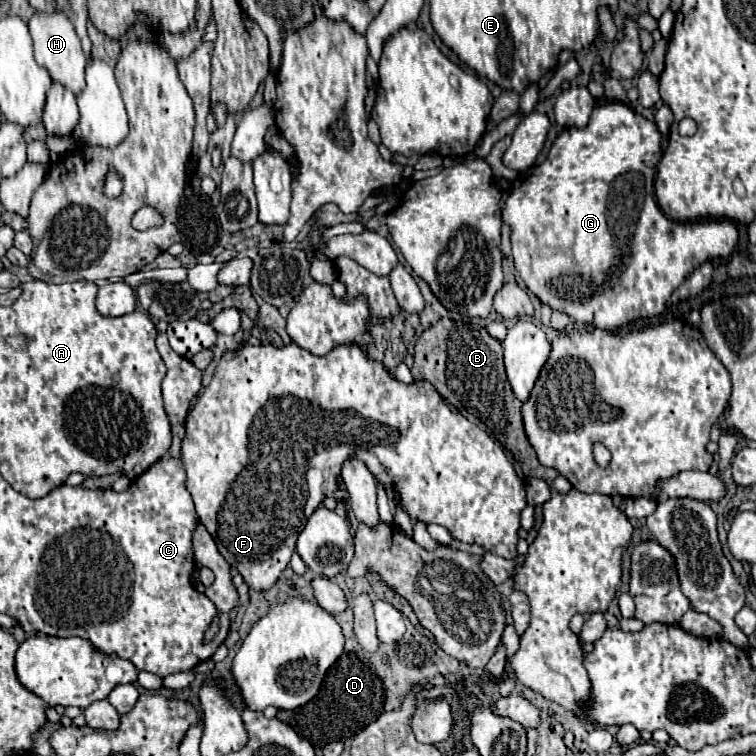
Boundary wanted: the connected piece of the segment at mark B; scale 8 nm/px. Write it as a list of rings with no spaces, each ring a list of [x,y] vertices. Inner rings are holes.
[[[441,319],[421,333],[415,343],[415,363],[411,367],[413,379],[423,379],[433,383],[433,387],[459,411],[467,411],[481,419],[491,435],[513,455],[521,465],[525,477],[537,477],[551,483],[557,471],[543,467],[525,435],[521,419],[521,401],[513,395],[505,367],[503,367],[503,347],[477,323],[463,323],[453,319]]]

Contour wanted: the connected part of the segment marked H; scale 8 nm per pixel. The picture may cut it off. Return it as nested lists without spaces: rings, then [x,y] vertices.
[[[37,13],[29,21],[29,33],[33,37],[37,63],[49,71],[49,75],[55,83],[61,83],[63,87],[67,87],[69,91],[79,95],[85,89],[83,69],[85,69],[87,59],[83,55],[83,49],[81,49],[77,33],[73,29],[73,23],[63,13],[51,13],[51,15]]]

